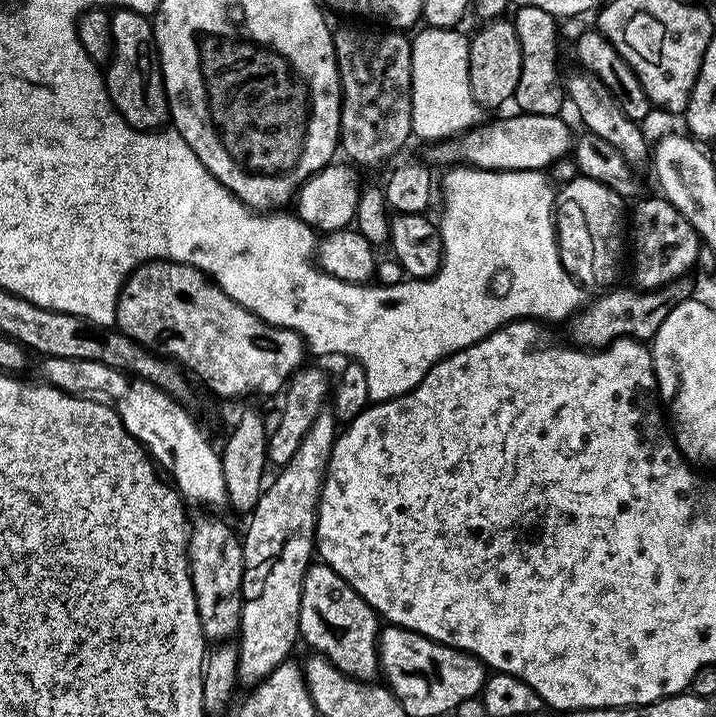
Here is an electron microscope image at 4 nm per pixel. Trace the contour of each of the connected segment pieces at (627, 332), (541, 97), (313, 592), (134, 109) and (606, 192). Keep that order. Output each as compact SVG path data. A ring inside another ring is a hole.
M681 278L664 285L663 288L651 290L637 290L635 287L613 287L605 291L597 300L592 300L583 305L567 321L568 336L573 345L585 350L599 350L608 347L616 340L643 340L651 341L658 334L658 326L666 322L666 314L674 306L689 299L693 295L691 279ZM605 295L605 296L604 296ZM588 304L588 305L587 305Z
M538 6L516 8L514 23L518 42L522 46L522 74L518 78L518 86L514 97L521 113L561 115L566 104L566 84L560 80L560 32L556 29L557 17L546 14L546 10L538 10Z
M313 562L308 565L302 582L300 634L313 653L324 656L335 668L355 680L375 681L380 672L378 637L381 627L376 611L329 564Z
M128 8L115 9L110 17L112 20L112 58L106 65L108 96L112 99L112 104L122 114L122 118L132 128L163 129L170 120L168 95L164 93L164 76L160 72L160 58L156 51L156 30L153 21L145 13L131 12Z
M579 174L573 177L554 196L556 245L560 261L577 284L585 289L604 290L617 283L620 255L626 252L626 200L602 182L594 182Z

